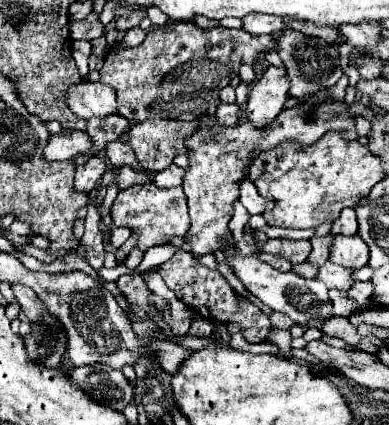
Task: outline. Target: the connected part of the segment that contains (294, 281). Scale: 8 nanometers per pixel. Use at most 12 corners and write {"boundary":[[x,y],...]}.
{"boundary":[[228,249],[254,297],[296,325],[322,329],[334,305],[318,279]]}

